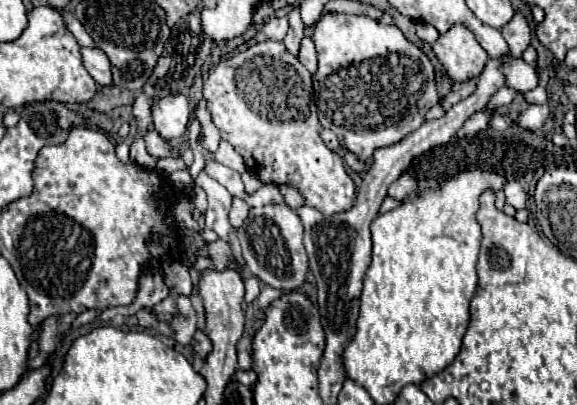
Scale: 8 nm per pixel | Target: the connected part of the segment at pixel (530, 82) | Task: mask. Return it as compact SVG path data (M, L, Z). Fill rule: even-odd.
M512 58L506 64L506 80L508 80L510 88L514 88L518 92L528 92L528 90L536 88L538 74L522 58Z

